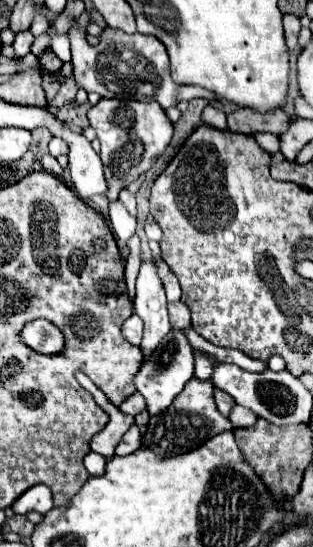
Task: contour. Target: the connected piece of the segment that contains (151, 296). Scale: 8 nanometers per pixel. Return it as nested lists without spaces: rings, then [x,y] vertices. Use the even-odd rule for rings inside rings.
[[[152,259],[142,261],[140,273],[136,279],[136,315],[144,321],[144,339],[140,349],[144,355],[150,355],[160,339],[172,329],[168,321],[168,305],[164,285],[156,273],[156,263]]]

